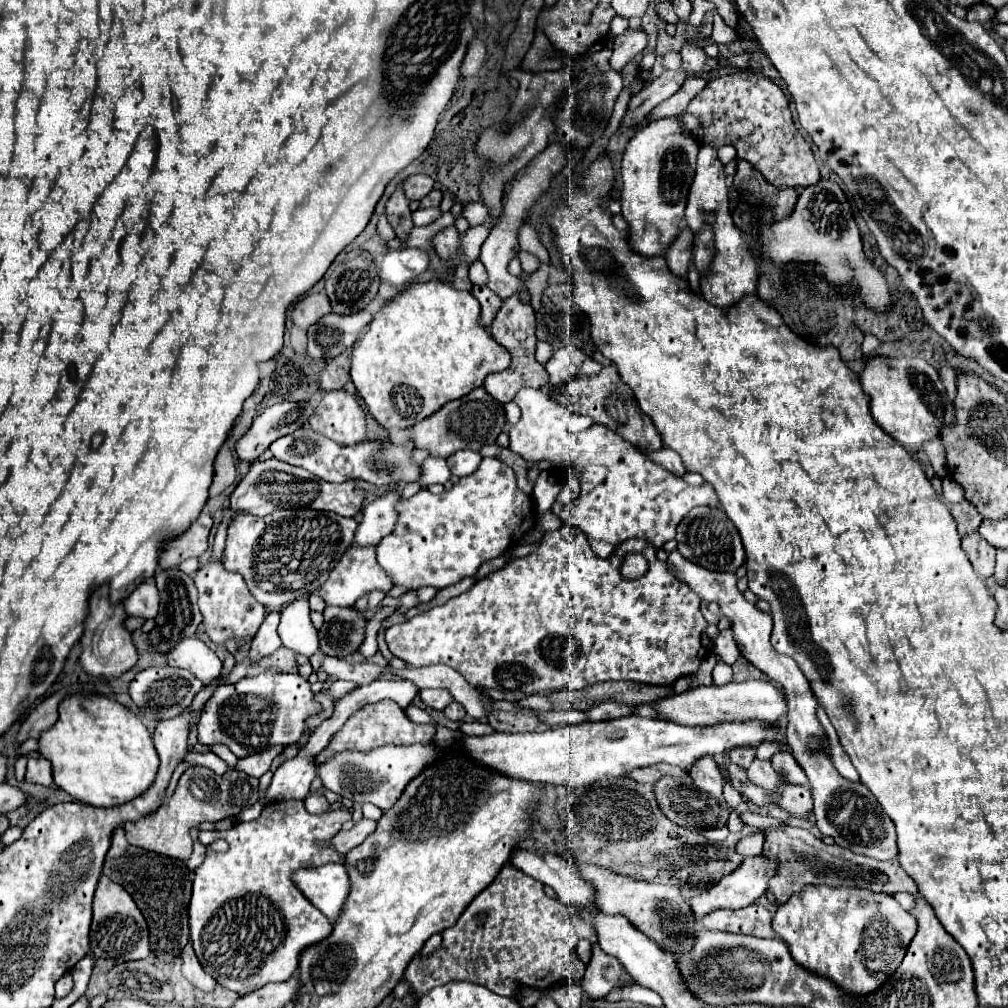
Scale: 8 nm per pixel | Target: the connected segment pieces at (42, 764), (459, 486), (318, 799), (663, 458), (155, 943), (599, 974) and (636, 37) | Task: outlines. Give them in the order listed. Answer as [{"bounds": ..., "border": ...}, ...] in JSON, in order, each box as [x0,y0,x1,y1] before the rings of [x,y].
[{"bounds":[26,757,52,785],"border":[[[44,757],[28,759],[26,781],[40,783],[40,785],[52,785],[52,767],[50,767],[50,761],[46,761]]]},{"bounds":[378,457,536,591],"border":[[[486,457],[472,475],[460,479],[450,491],[434,495],[428,489],[422,489],[410,499],[404,499],[402,505],[398,505],[398,525],[388,537],[378,543],[378,565],[392,579],[392,585],[404,587],[406,591],[416,591],[426,585],[444,589],[462,581],[464,577],[474,575],[484,561],[502,555],[512,545],[516,545],[520,537],[527,534],[528,529],[535,527],[536,513],[530,495],[524,495],[514,487],[514,471],[502,461]]]},{"bounds":[304,791,330,813],"border":[[[318,791],[309,792],[306,799],[304,799],[304,803],[306,803],[308,813],[324,813],[324,811],[330,811],[328,799],[324,795],[320,795]]]},{"bounds":[650,449,686,475],"border":[[[670,449],[654,451],[654,453],[650,455],[650,459],[652,459],[652,461],[656,461],[658,465],[666,467],[666,469],[668,469],[670,473],[674,473],[674,475],[684,475],[684,473],[686,473],[686,467],[682,465],[680,457],[678,457],[674,451],[670,451]]]},{"bounds":[102,829,192,963],"border":[[[116,829],[102,873],[112,881],[118,881],[140,907],[148,923],[152,955],[162,963],[170,963],[172,959],[180,957],[182,949],[190,939],[188,903],[192,893],[192,873],[186,867],[186,863],[146,849],[138,849],[126,841],[124,829]]]},{"bounds":[580,953,632,999],"border":[[[604,953],[604,957],[592,957],[586,965],[584,979],[580,981],[582,991],[588,997],[602,999],[618,985],[632,985],[632,977],[620,967],[620,962],[615,957]]]},{"bounds":[610,29,648,71],"border":[[[634,29],[634,31],[626,31],[622,35],[618,35],[614,39],[614,49],[612,49],[612,59],[610,65],[616,71],[622,71],[624,65],[640,51],[644,51],[644,47],[648,45],[648,35],[644,29]]]}]

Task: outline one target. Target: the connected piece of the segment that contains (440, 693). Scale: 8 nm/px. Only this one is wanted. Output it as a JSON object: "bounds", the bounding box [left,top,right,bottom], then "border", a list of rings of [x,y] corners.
{"bounds":[420,689,452,709],"border":[[[422,689],[420,699],[432,709],[444,709],[452,701],[452,695],[448,689]]]}

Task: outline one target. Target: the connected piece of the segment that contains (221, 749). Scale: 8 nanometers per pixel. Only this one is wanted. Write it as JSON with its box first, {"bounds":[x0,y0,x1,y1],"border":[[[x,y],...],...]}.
{"bounds":[209,744,238,767],"border":[[[214,744],[209,746],[211,752],[216,754],[222,760],[224,760],[229,766],[234,767],[238,762],[236,756],[226,747],[224,744]]]}

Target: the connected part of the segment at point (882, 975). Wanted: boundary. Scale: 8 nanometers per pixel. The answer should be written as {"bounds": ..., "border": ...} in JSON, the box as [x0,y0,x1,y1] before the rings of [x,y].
{"bounds":[774,885,916,997],"border":[[[808,885],[802,893],[794,895],[786,905],[780,905],[774,921],[774,933],[788,945],[792,959],[810,973],[830,979],[838,989],[866,997],[878,991],[900,967],[906,947],[916,933],[916,921],[904,911],[890,895],[884,893],[870,893],[866,889],[848,889],[848,887],[826,887],[826,885]]]}

